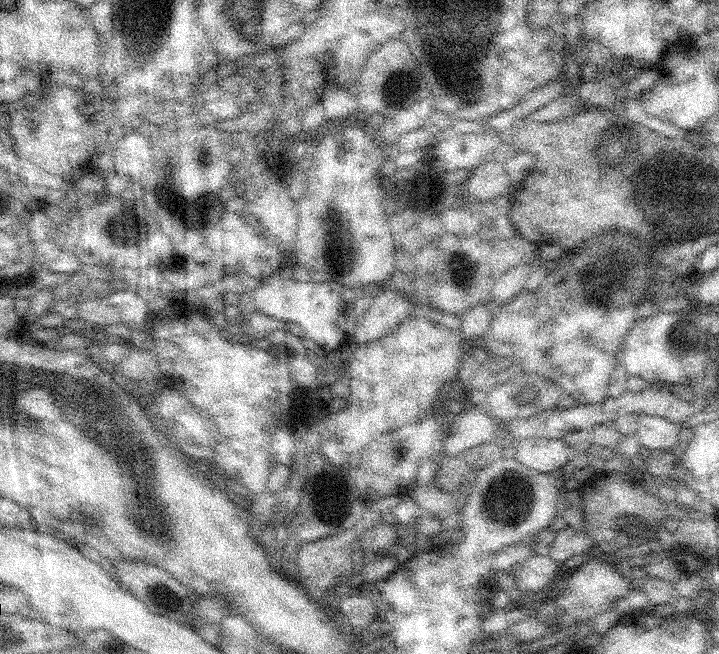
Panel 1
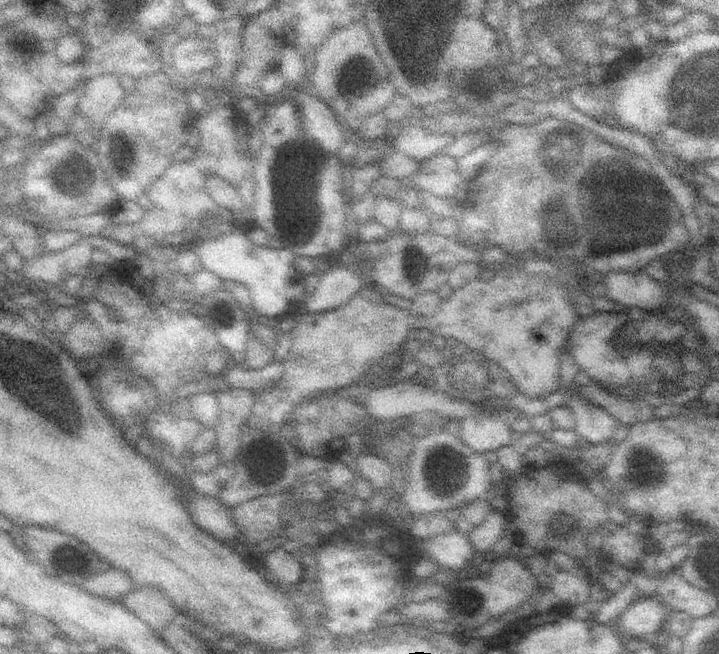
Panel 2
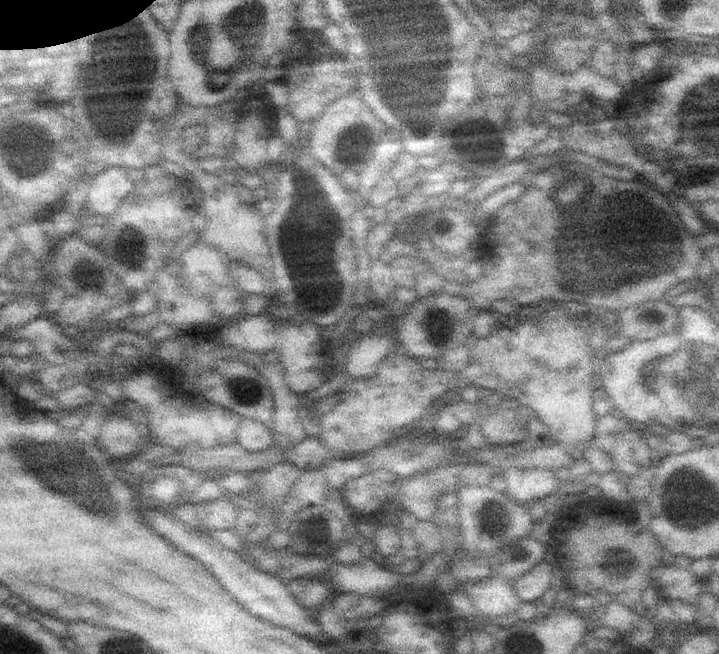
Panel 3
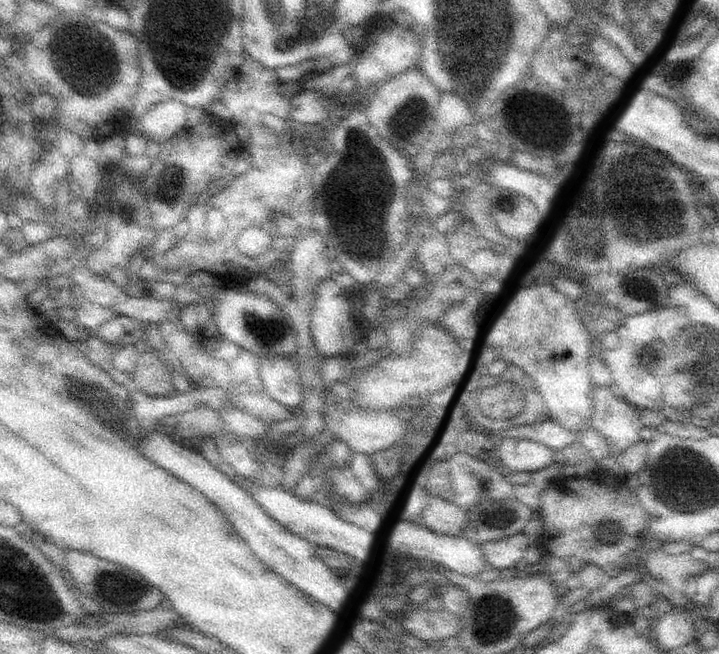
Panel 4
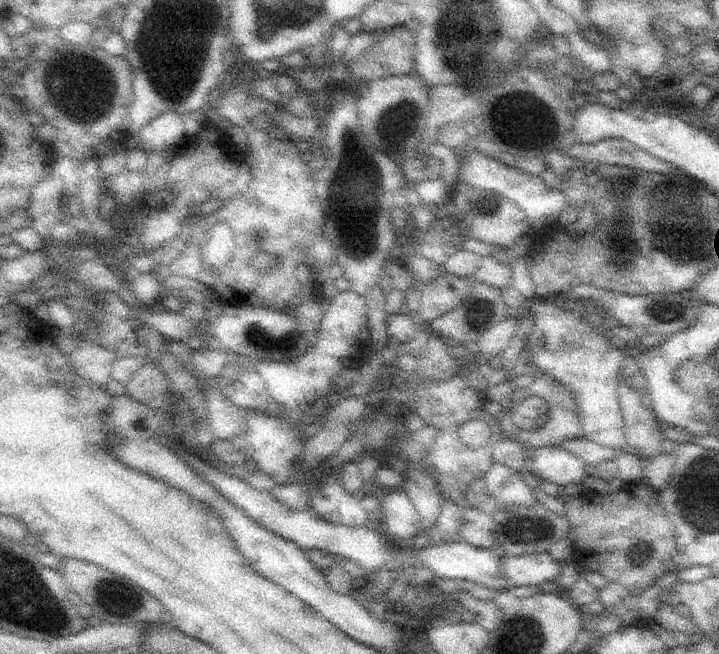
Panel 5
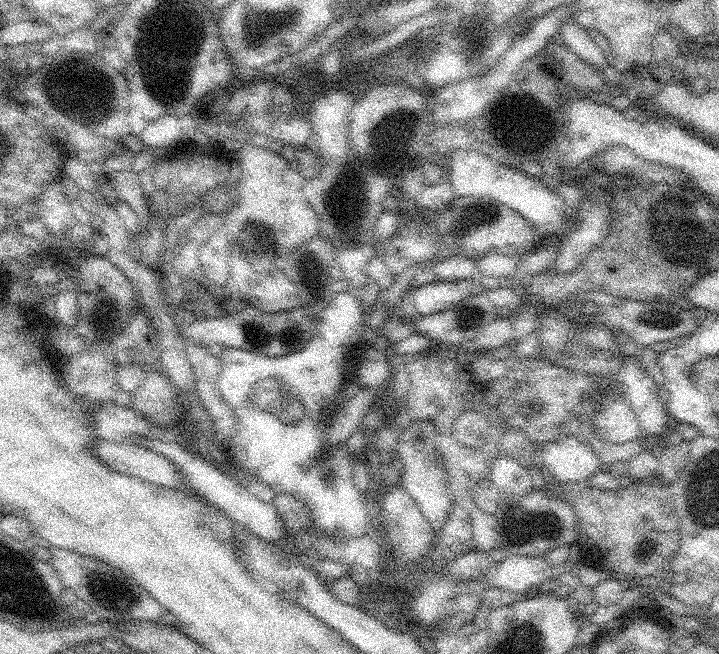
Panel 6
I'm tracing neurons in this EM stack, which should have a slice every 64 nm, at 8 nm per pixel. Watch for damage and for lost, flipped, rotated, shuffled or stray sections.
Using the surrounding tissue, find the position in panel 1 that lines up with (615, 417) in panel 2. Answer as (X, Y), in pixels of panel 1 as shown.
(671, 421)

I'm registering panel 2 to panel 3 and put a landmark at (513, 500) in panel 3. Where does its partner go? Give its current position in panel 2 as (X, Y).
(470, 450)

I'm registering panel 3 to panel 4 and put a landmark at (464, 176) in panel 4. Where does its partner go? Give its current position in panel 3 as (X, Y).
(402, 203)

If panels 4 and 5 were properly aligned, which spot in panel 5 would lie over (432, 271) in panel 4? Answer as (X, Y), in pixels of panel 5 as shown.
(420, 274)

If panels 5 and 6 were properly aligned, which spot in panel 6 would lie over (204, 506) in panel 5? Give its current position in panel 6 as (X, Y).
(208, 513)

